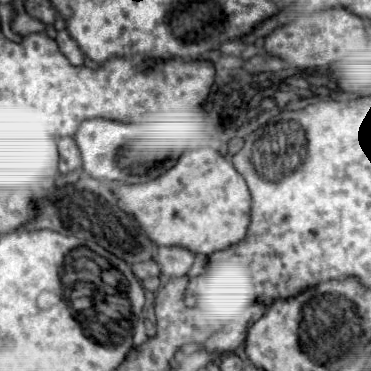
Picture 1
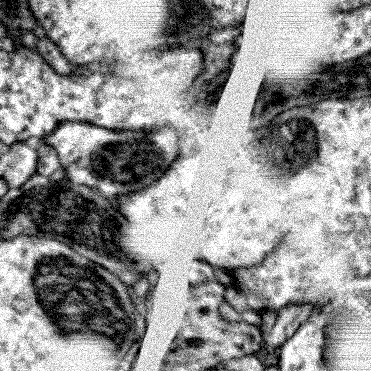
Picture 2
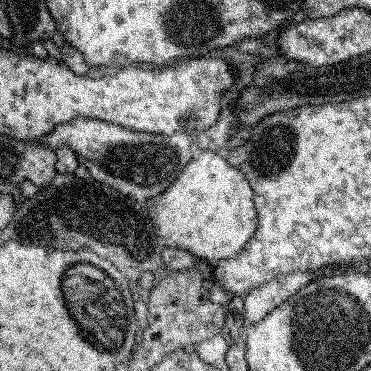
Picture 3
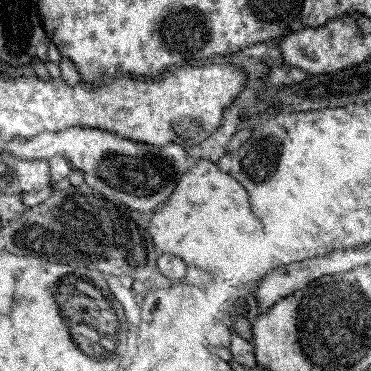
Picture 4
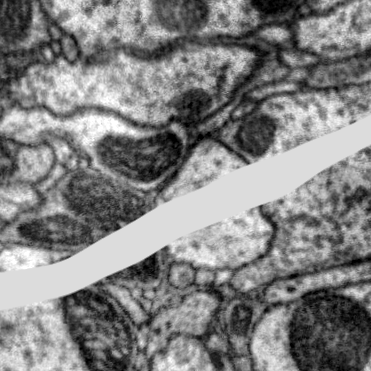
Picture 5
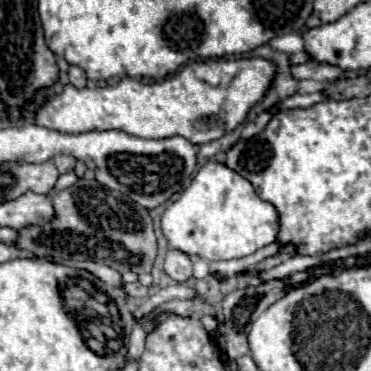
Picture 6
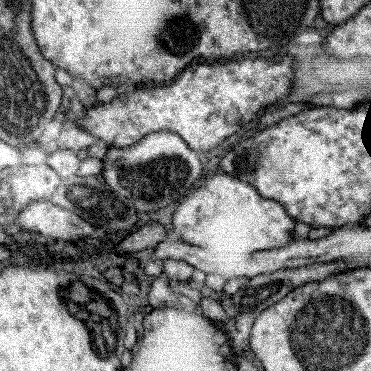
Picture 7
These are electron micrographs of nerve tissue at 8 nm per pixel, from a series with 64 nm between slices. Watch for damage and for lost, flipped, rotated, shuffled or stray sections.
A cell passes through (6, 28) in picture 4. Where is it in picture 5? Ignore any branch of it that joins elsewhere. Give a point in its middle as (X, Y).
(14, 18)

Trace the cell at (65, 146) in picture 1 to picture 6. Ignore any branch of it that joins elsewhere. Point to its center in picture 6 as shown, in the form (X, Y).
(64, 163)

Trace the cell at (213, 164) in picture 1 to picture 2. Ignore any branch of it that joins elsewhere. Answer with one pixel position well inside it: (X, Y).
(219, 215)

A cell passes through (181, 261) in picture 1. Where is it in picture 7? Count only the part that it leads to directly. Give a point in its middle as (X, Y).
(182, 272)

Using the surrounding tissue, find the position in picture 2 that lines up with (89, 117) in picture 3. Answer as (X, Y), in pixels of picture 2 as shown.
(72, 120)

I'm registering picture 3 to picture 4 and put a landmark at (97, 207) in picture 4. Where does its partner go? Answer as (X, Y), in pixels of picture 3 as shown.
(103, 200)

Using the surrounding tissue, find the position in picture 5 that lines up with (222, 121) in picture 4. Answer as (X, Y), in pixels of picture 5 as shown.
(222, 95)

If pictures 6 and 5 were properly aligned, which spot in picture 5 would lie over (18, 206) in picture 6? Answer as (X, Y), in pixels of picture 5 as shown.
(16, 199)

